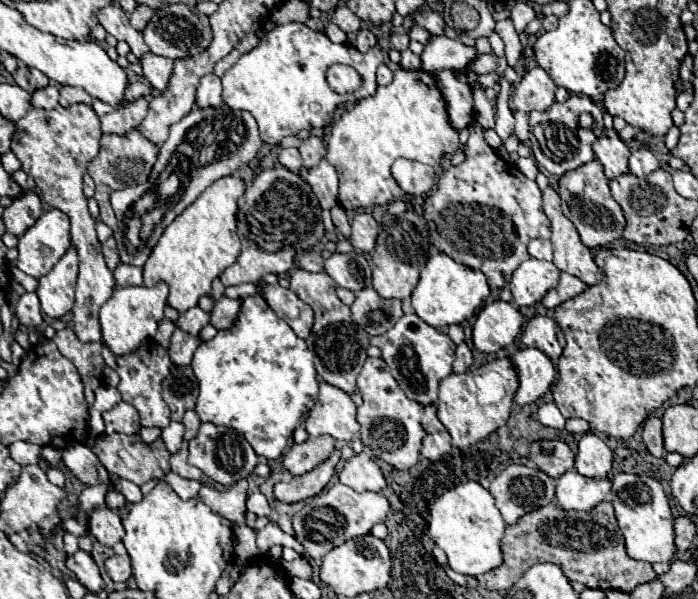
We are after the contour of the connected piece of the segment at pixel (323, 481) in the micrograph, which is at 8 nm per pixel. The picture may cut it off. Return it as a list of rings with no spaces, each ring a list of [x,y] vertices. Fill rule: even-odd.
[[[333,450],[333,454],[323,464],[319,464],[315,470],[311,470],[303,476],[293,476],[289,482],[275,484],[275,492],[273,492],[275,498],[279,498],[279,502],[291,504],[291,502],[299,502],[299,500],[317,496],[327,486],[327,482],[333,478],[339,458],[341,458],[341,452]]]

